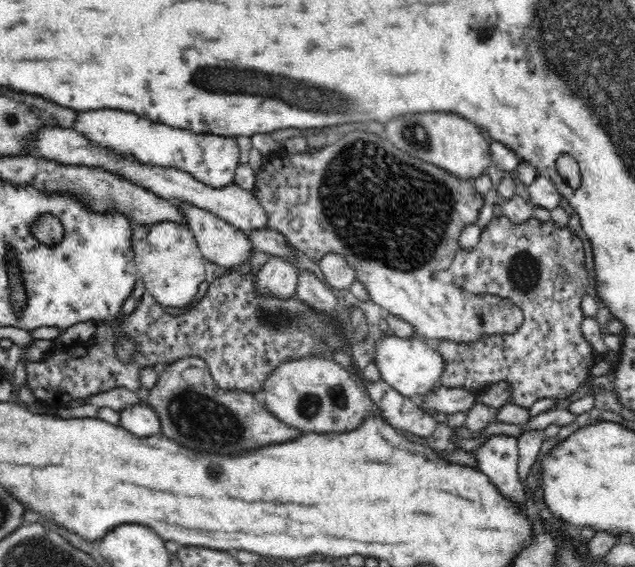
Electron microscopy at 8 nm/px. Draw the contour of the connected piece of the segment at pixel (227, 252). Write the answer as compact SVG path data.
M172 200L172 203L179 206L186 215L189 229L195 235L195 239L204 258L216 264L218 268L224 268L230 271L234 270L235 266L250 263L251 256L255 250L252 241L244 231L237 229L228 221L212 214L212 212L182 203L182 201Z

